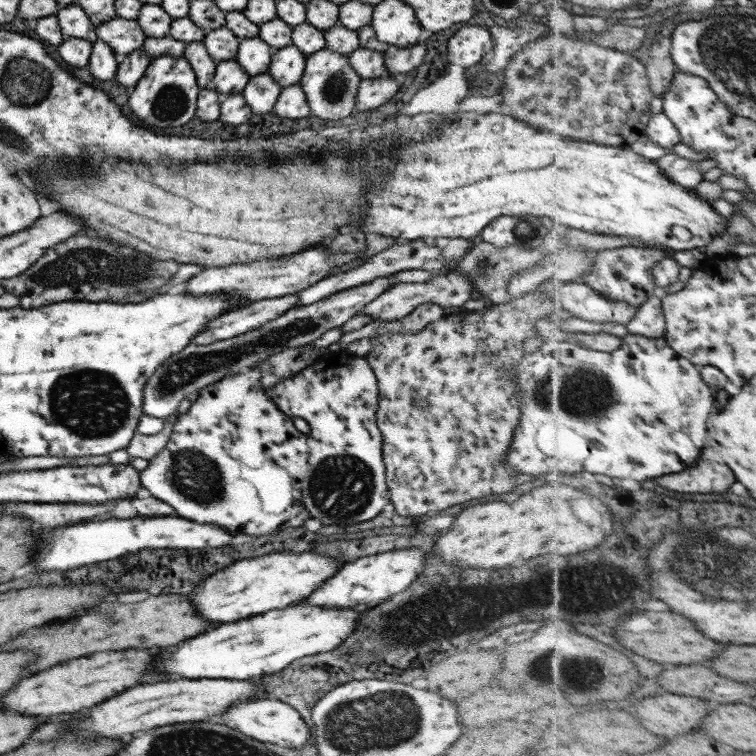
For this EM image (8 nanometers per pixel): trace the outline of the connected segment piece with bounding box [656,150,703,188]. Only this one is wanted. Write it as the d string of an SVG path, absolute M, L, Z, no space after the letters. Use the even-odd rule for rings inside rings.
M672 150L662 156L656 164L663 173L671 176L671 180L683 185L683 188L697 188L703 180L703 173L699 172L699 166L695 161L682 158Z

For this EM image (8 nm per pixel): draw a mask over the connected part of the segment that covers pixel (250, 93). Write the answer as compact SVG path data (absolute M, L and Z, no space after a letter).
M267 72L248 78L240 92L253 114L270 114L280 93L280 87L270 78Z

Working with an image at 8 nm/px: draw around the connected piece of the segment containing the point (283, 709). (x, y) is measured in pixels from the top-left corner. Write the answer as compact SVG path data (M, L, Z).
M257 698L247 699L247 702L241 702L237 706L231 706L223 714L219 714L221 724L227 728L233 728L247 738L257 740L257 742L269 742L274 748L301 747L311 737L308 726L301 720L300 714L279 699Z

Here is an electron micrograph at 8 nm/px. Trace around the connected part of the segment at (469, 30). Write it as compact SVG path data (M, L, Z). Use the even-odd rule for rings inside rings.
M463 26L459 28L447 42L447 60L450 65L464 69L478 65L485 53L492 50L491 35L481 26Z

